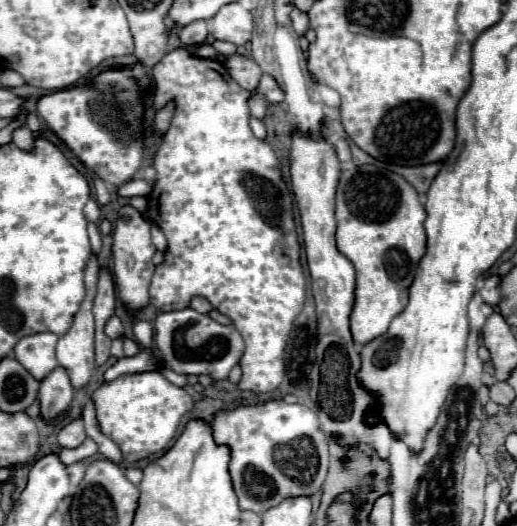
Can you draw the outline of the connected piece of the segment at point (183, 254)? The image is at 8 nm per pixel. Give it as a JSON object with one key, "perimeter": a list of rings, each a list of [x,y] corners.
{"perimeter":[[[178,47],[174,51],[166,53],[166,57],[152,69],[152,81],[154,81],[154,107],[162,109],[162,105],[166,105],[166,101],[176,101],[176,111],[174,111],[170,129],[164,135],[160,149],[156,151],[154,167],[158,171],[158,179],[156,179],[154,189],[148,195],[148,215],[162,229],[162,233],[168,239],[168,249],[166,249],[164,261],[160,265],[156,265],[156,273],[154,273],[154,279],[152,279],[152,285],[150,285],[150,303],[158,311],[180,311],[180,309],[190,307],[192,297],[206,297],[212,303],[214,309],[218,309],[220,313],[228,315],[234,321],[234,327],[238,329],[238,333],[242,335],[242,339],[246,343],[246,351],[244,351],[244,357],[240,361],[242,379],[238,383],[238,389],[254,391],[254,393],[270,393],[284,379],[286,341],[290,337],[292,323],[298,317],[298,313],[302,311],[302,305],[304,305],[304,299],[306,299],[306,279],[304,279],[304,271],[302,271],[302,265],[300,265],[300,243],[298,243],[294,215],[292,215],[292,197],[290,197],[290,191],[288,191],[286,183],[282,181],[278,157],[276,157],[272,145],[258,139],[248,125],[248,117],[250,117],[248,97],[252,93],[242,89],[230,77],[230,73],[226,71],[226,67],[222,63],[212,61],[212,59],[192,57],[184,47]]]}

